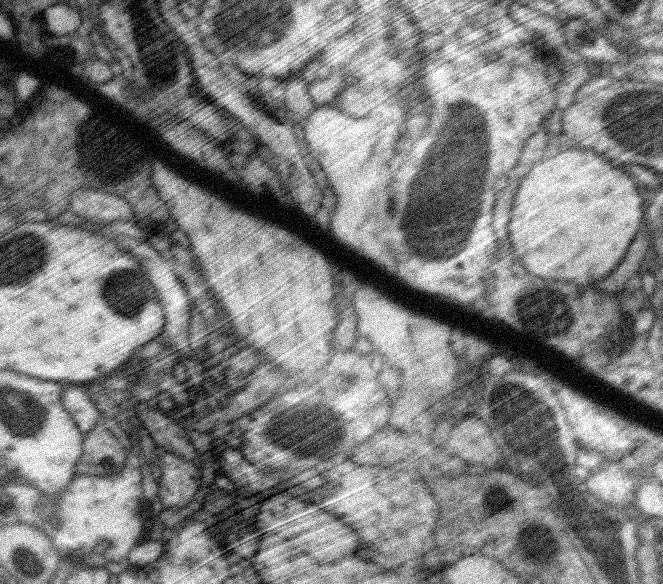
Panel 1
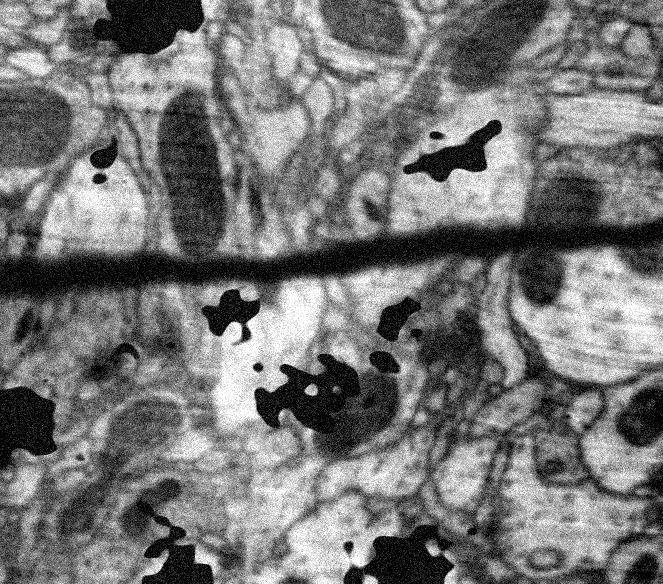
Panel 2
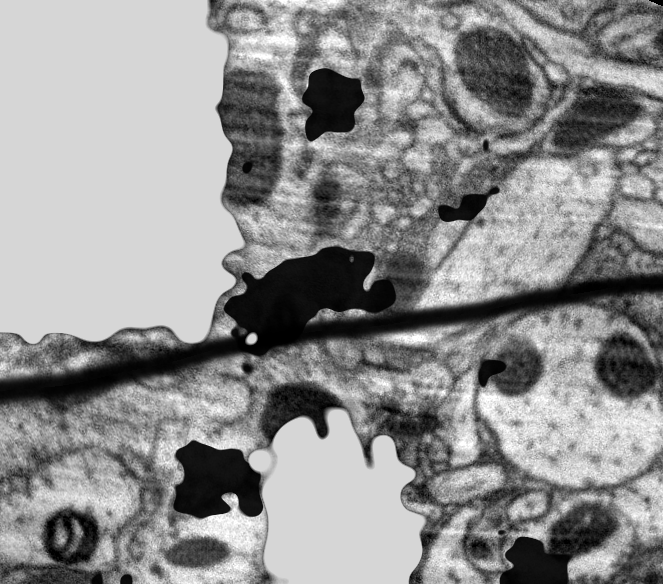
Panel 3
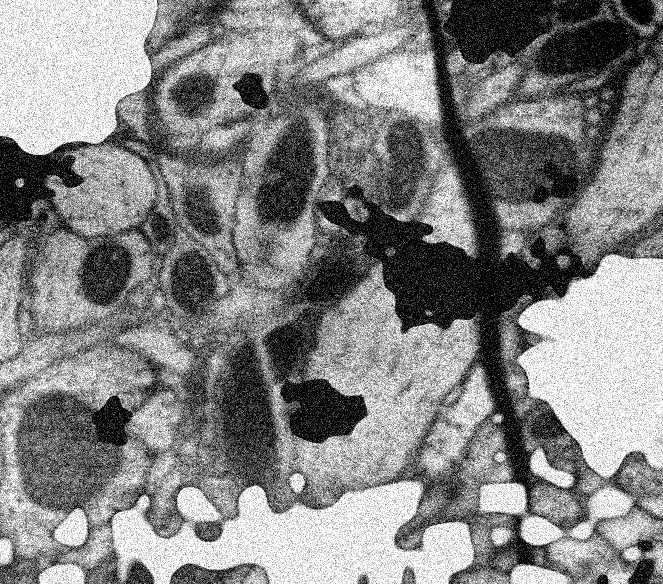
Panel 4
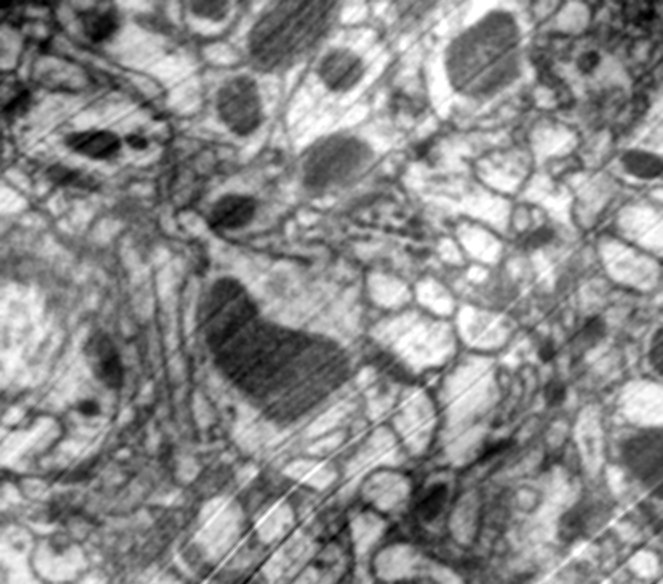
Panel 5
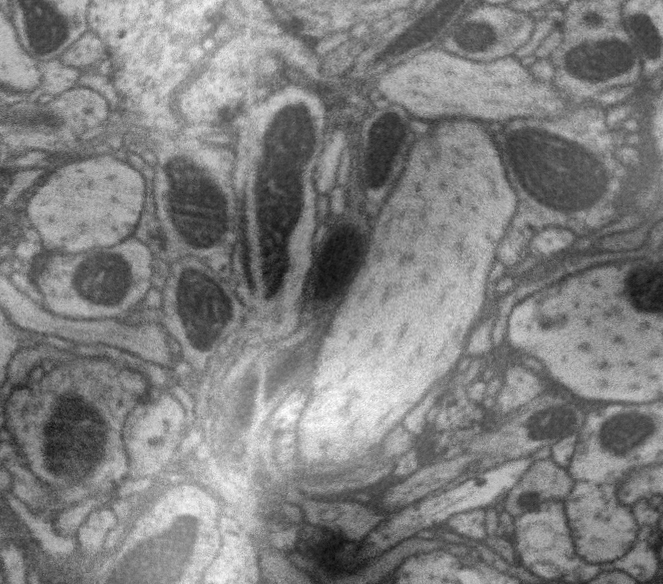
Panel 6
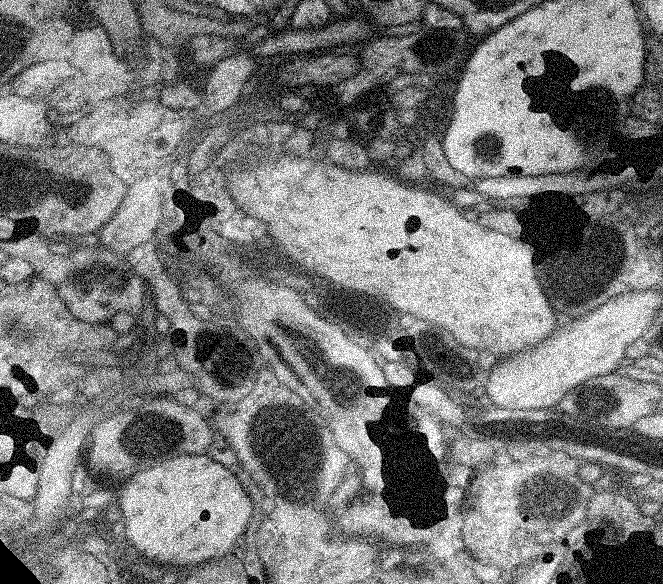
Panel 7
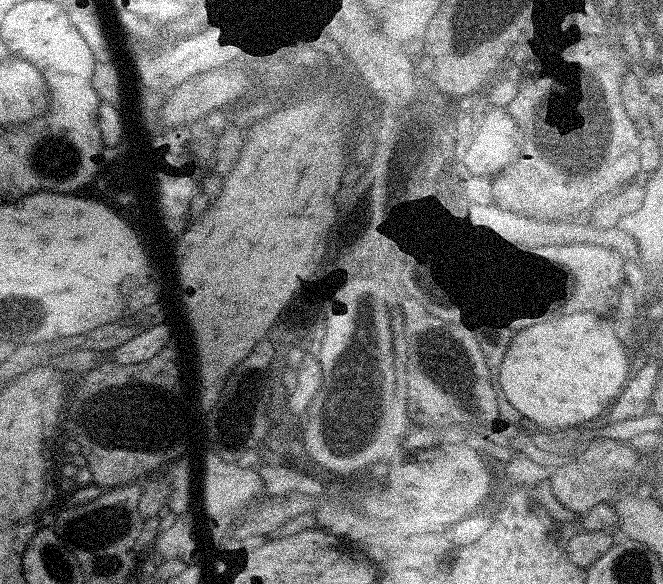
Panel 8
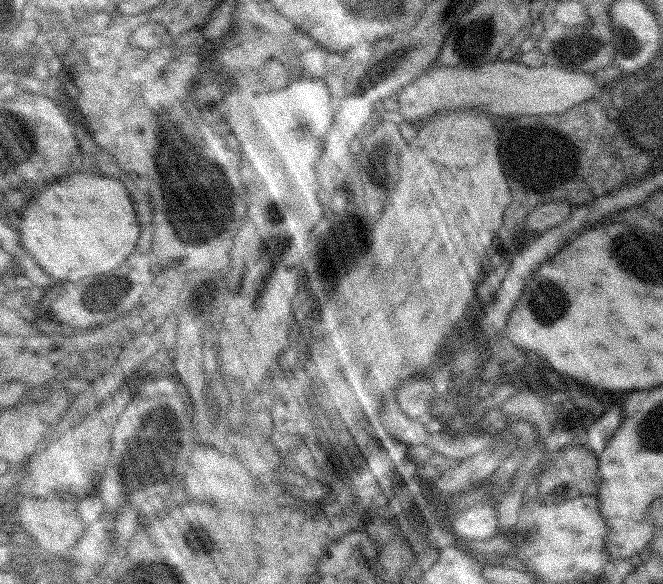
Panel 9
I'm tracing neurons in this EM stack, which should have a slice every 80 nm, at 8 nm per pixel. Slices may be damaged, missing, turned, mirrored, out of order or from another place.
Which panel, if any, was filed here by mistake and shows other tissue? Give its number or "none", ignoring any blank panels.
5

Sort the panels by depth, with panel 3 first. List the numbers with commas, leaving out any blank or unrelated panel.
3, 2, 1, 9, 7, 6, 8, 4

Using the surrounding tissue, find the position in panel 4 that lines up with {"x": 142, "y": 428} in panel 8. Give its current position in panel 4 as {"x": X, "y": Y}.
{"x": 514, "y": 154}

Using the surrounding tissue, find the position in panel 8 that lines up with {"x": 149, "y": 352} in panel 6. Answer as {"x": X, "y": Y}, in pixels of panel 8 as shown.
{"x": 498, "y": 218}

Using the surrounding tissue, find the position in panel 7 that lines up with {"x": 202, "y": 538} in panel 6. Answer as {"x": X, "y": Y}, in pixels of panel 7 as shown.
{"x": 86, "y": 171}

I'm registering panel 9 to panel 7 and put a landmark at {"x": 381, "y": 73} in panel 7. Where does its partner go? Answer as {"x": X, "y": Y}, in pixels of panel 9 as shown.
{"x": 504, "y": 440}

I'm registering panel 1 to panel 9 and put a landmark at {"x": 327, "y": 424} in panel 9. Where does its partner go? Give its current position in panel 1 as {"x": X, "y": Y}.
{"x": 326, "y": 399}

